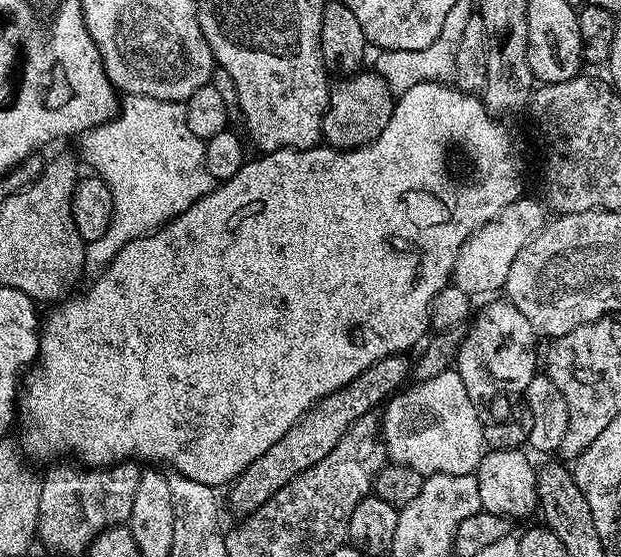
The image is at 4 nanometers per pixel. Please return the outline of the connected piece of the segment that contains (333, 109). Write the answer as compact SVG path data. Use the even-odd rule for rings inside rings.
M358 71L352 75L345 75L340 78L341 81L332 86L329 91L329 106L325 109L323 115L323 127L321 128L321 136L332 148L338 151L346 149L358 149L361 145L369 145L383 131L383 127L387 127L387 123L393 114L393 106L395 104L395 95L387 87L387 83L382 79L376 71Z

